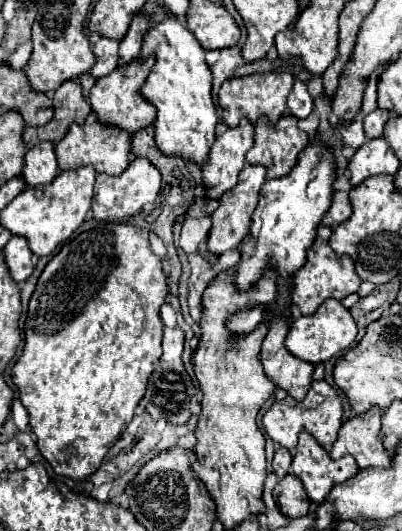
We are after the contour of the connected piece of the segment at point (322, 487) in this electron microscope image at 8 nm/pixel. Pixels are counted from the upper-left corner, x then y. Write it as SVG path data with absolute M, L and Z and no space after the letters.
M302 431L292 459L292 471L302 479L308 499L320 505L336 483L344 483L358 473L358 465L352 455L344 455L338 461L330 459L318 441L310 433Z

